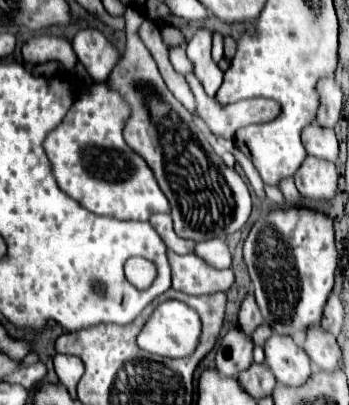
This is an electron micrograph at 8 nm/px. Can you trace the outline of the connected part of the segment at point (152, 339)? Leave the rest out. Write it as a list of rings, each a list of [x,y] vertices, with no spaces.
[[[170,299],[156,307],[156,311],[152,313],[152,317],[138,334],[136,342],[144,351],[177,359],[186,357],[195,351],[200,343],[200,333],[202,333],[202,323],[200,323],[198,313],[186,303]]]

